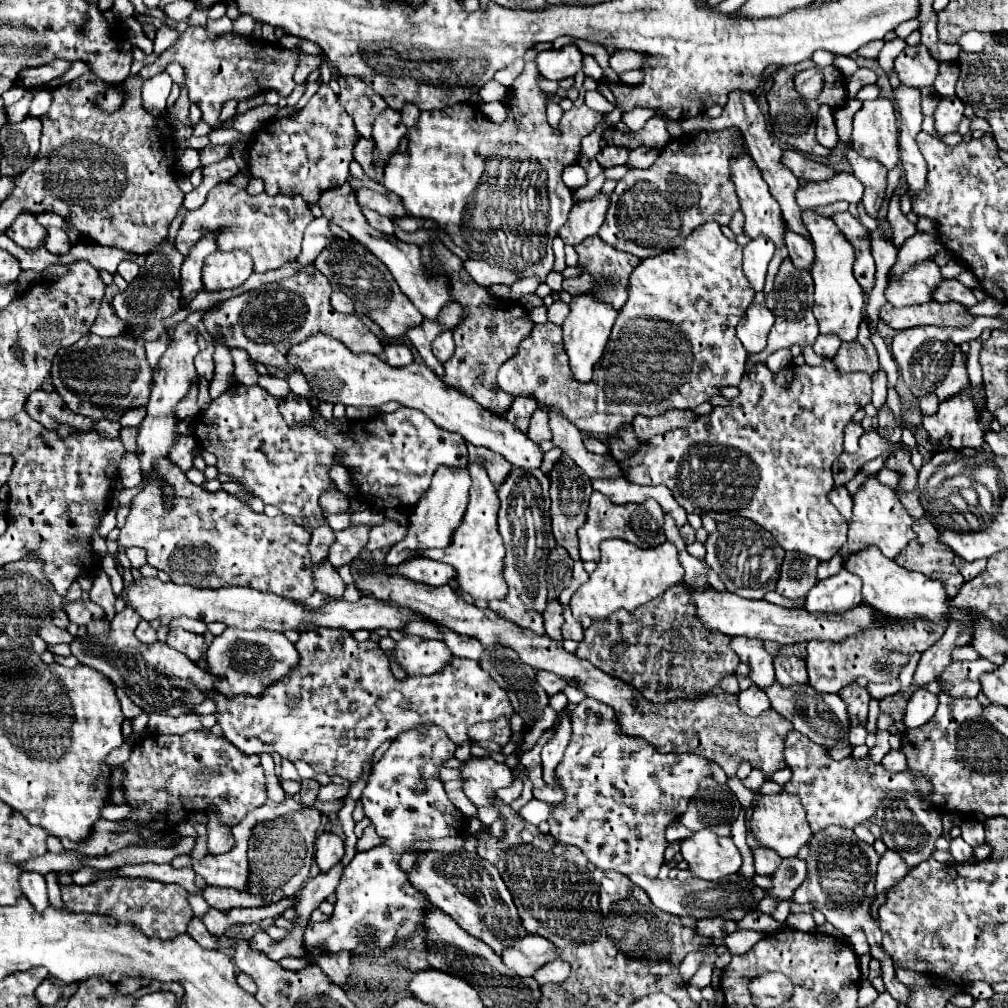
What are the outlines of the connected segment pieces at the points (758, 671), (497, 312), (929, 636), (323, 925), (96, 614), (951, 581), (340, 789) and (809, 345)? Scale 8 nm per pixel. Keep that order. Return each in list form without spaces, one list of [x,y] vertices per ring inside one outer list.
[[[731,639],[731,649],[751,667],[751,679],[757,687],[769,687],[775,681],[773,657],[759,639]]]
[[[431,239],[427,245],[421,247],[423,253],[423,263],[433,269],[435,273],[447,273],[453,285],[453,299],[463,303],[469,309],[469,315],[455,327],[453,331],[453,339],[455,339],[455,355],[443,365],[445,367],[445,377],[443,381],[449,383],[451,387],[471,395],[479,405],[487,407],[489,411],[495,411],[499,415],[503,415],[513,397],[505,391],[499,391],[495,375],[499,371],[499,367],[515,355],[517,345],[523,337],[527,337],[533,329],[533,321],[529,319],[527,311],[517,305],[515,301],[499,301],[493,299],[485,287],[477,285],[463,269],[463,261],[453,255],[439,239]]]
[[[889,619],[889,627],[859,633],[843,643],[809,641],[807,643],[807,669],[809,685],[821,693],[839,693],[845,685],[855,683],[857,677],[867,677],[869,681],[885,681],[899,677],[901,669],[909,663],[909,655],[915,651],[925,651],[945,633],[947,623],[931,621],[897,621]]]
[[[417,727],[413,731],[399,735],[391,743],[383,759],[377,765],[373,765],[369,783],[361,795],[361,803],[363,803],[365,815],[375,825],[377,835],[383,837],[383,843],[369,851],[355,853],[355,857],[345,867],[343,877],[335,889],[337,901],[335,901],[333,915],[327,921],[309,923],[305,927],[305,933],[303,933],[305,957],[311,959],[311,963],[313,963],[313,953],[311,953],[313,947],[317,947],[323,953],[351,951],[353,955],[355,953],[385,955],[385,951],[395,945],[395,935],[413,935],[423,925],[427,907],[431,907],[431,901],[417,887],[411,887],[411,883],[407,883],[407,871],[399,871],[399,855],[413,851],[413,843],[421,839],[433,841],[441,837],[455,837],[461,833],[461,827],[465,827],[465,817],[447,799],[443,781],[439,779],[439,771],[453,757],[455,757],[455,743],[451,743],[451,739],[447,739],[447,735],[439,727]]]
[[[75,601],[75,603],[69,603],[65,607],[65,613],[77,625],[89,625],[89,623],[93,623],[97,619],[105,619],[105,611],[99,605],[95,605],[93,601]]]
[[[927,519],[915,521],[923,525],[919,529],[917,539],[913,539],[897,557],[897,563],[905,569],[919,571],[931,579],[939,579],[945,583],[947,593],[955,597],[963,585],[963,575],[953,565],[953,551],[947,551],[949,547],[939,543],[939,531],[933,523]]]
[[[329,783],[329,785],[323,785],[323,787],[319,789],[317,801],[321,801],[321,803],[327,803],[327,801],[335,801],[335,799],[347,797],[347,793],[349,793],[349,789],[347,789],[347,787],[343,787],[343,785],[333,785],[333,783]]]
[[[785,259],[775,277],[773,293],[769,293],[765,297],[767,297],[767,309],[775,315],[775,325],[769,333],[769,343],[767,343],[765,351],[755,357],[749,357],[745,371],[749,371],[755,363],[765,361],[773,351],[777,351],[781,347],[791,347],[791,345],[799,345],[803,349],[803,357],[805,357],[807,365],[823,363],[823,357],[813,351],[813,343],[815,343],[815,337],[819,335],[819,331],[817,331],[815,315],[813,315],[813,279],[811,279],[811,275],[807,271],[797,271],[793,267],[791,259]]]

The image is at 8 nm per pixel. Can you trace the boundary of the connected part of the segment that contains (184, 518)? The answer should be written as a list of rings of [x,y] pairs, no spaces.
[[[161,459],[157,469],[161,477],[167,483],[171,483],[177,491],[175,507],[167,511],[163,507],[161,489],[157,485],[145,485],[145,489],[137,493],[137,497],[131,503],[131,513],[127,515],[127,523],[119,533],[121,545],[143,547],[147,551],[149,565],[159,571],[165,571],[175,583],[185,583],[193,587],[211,587],[211,589],[239,585],[239,587],[251,587],[259,591],[273,591],[281,597],[297,599],[297,601],[305,601],[313,595],[315,591],[313,565],[309,561],[309,551],[307,551],[311,533],[305,527],[297,525],[287,515],[279,515],[271,519],[265,513],[255,513],[241,499],[237,499],[235,495],[229,495],[227,491],[211,493],[205,487],[195,485],[169,459]]]

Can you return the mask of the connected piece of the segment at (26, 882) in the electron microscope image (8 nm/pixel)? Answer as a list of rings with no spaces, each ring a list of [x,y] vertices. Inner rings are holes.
[[[23,873],[21,875],[21,889],[23,895],[33,903],[35,911],[45,911],[49,907],[49,899],[47,899],[47,883],[45,877],[39,873]]]

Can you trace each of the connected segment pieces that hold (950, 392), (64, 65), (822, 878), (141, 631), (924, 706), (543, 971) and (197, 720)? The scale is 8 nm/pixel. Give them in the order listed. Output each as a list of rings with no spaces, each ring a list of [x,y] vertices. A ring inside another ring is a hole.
[[[955,349],[955,359],[953,365],[947,373],[947,377],[939,383],[939,387],[935,389],[935,395],[939,399],[949,399],[961,391],[965,391],[969,387],[969,377],[967,377],[967,369],[965,369],[965,355],[961,353],[961,349]]]
[[[53,59],[47,65],[39,65],[39,67],[31,67],[31,69],[23,69],[21,71],[21,83],[25,87],[31,85],[41,85],[41,83],[49,83],[57,77],[61,77],[65,71],[71,69],[71,63],[67,63],[67,59]]]
[[[827,827],[821,833],[813,835],[811,841],[811,855],[807,857],[807,879],[803,881],[803,887],[799,887],[793,895],[795,903],[803,905],[809,903],[817,911],[825,915],[825,919],[843,935],[851,935],[853,931],[863,931],[867,935],[867,943],[871,945],[871,953],[875,959],[881,961],[883,981],[885,989],[905,1007],[909,1007],[911,991],[903,983],[895,979],[893,961],[883,951],[882,933],[879,931],[877,919],[871,915],[871,905],[875,901],[875,871],[879,863],[879,855],[873,849],[873,845],[865,841],[857,841],[851,829],[843,827]]]
[[[141,621],[139,627],[135,629],[135,635],[139,641],[145,641],[145,643],[155,643],[157,641],[157,623],[151,623],[151,621]]]
[[[925,687],[917,689],[907,705],[905,727],[911,729],[911,727],[921,727],[923,723],[927,723],[937,711],[937,703],[939,703],[937,695],[929,693]]]
[[[555,959],[555,961],[547,963],[545,967],[541,967],[533,977],[541,985],[547,985],[547,983],[563,983],[563,981],[567,981],[569,975],[571,975],[571,967],[563,959]]]
[[[149,715],[149,731],[151,733],[185,733],[189,729],[203,729],[201,715]]]

